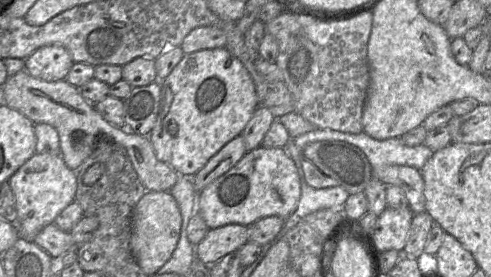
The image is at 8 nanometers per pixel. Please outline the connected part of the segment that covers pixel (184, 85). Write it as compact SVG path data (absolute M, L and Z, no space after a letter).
M226 47L205 49L184 54L180 62L174 67L174 69L165 79L160 79L156 76L155 81L161 86L159 116L155 126L148 135L148 138L152 144L157 159L170 165L179 175L194 176L205 166L211 157L213 157L221 148L223 148L223 146L242 133L246 124L259 106L256 86L251 75L242 62L232 55Z

